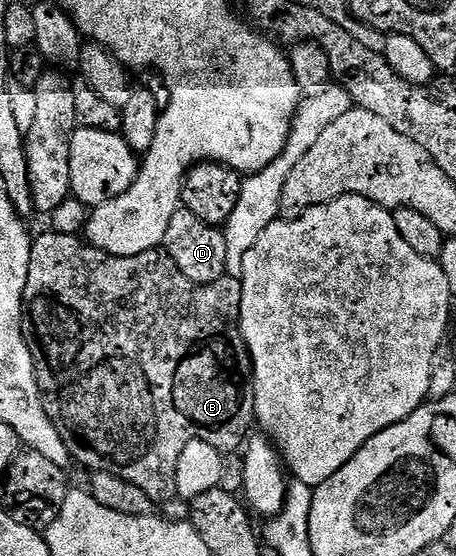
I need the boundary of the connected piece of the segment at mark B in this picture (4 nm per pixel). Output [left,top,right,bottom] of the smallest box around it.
[23,231,255,503]

